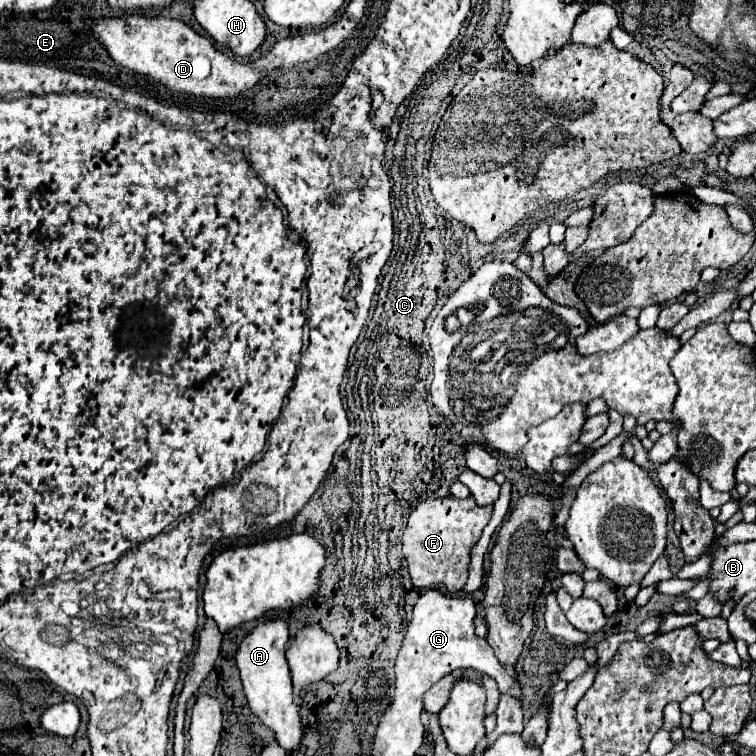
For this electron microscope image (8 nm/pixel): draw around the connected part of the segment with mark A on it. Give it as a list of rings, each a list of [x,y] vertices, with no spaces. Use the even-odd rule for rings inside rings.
[[[274,618],[268,622],[260,622],[252,628],[236,650],[236,666],[240,670],[240,678],[244,684],[244,694],[248,698],[250,710],[276,734],[276,742],[284,750],[296,750],[302,742],[302,724],[298,706],[294,704],[292,680],[288,662],[284,658],[288,642],[288,624],[282,618]]]

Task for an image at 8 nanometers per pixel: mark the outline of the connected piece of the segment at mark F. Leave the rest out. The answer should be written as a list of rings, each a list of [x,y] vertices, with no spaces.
[[[428,498],[420,502],[408,516],[402,534],[402,556],[408,562],[408,572],[414,588],[444,586],[448,592],[460,592],[468,578],[470,548],[478,542],[482,528],[492,516],[492,506],[478,506],[468,498]]]

